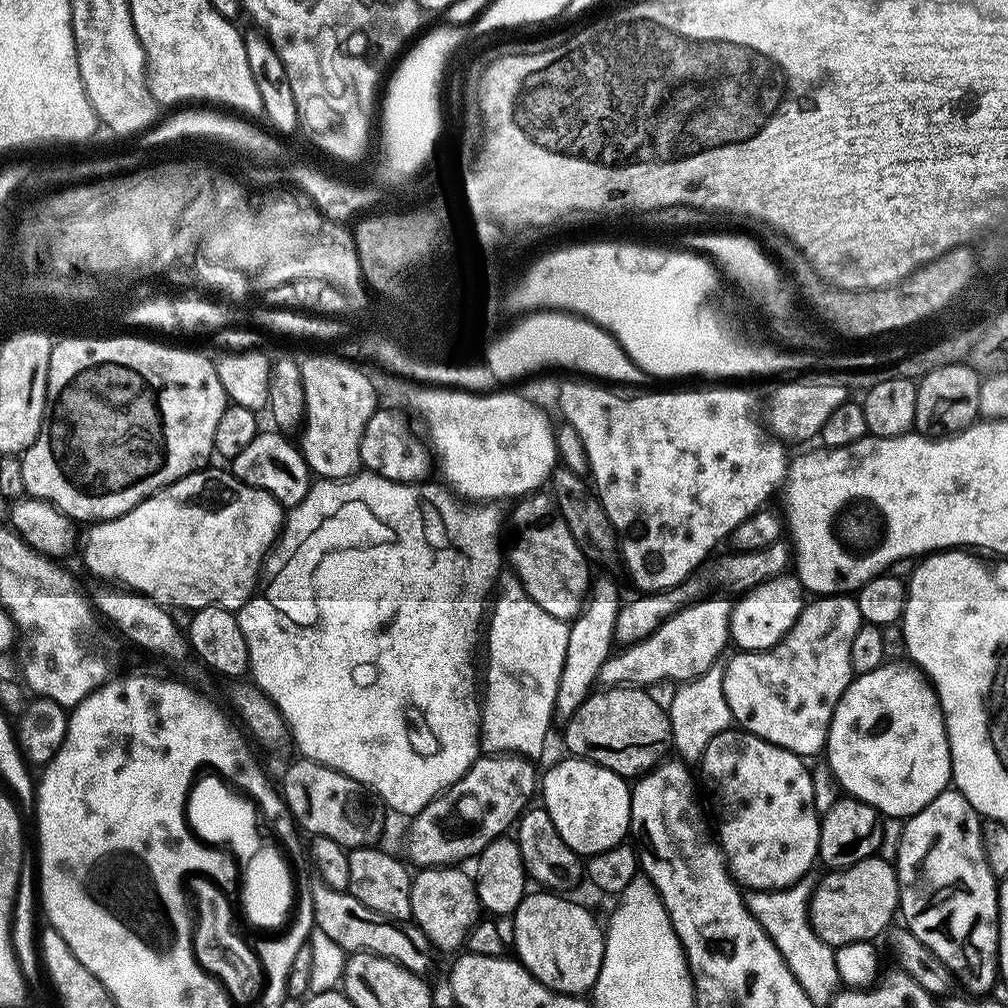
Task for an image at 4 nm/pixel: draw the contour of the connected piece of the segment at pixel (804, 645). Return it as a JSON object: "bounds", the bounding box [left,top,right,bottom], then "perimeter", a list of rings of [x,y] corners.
{"bounds":[724,595,861,756],"perimeter":[[[817,595],[805,603],[792,629],[774,647],[764,652],[737,651],[724,670],[725,700],[733,721],[743,731],[795,756],[823,753],[834,710],[854,679],[850,646],[861,623],[851,595]]]}

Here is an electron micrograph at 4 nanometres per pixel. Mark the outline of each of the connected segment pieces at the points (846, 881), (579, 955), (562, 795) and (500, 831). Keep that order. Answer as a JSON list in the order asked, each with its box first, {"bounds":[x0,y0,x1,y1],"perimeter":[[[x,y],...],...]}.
[{"bounds":[808,856,900,946],"perimeter":[[[867,856],[849,868],[838,868],[815,881],[808,902],[808,921],[822,942],[833,946],[875,941],[888,928],[900,906],[900,877],[893,861],[883,856]]]},{"bounds":[510,890,605,997],"perimeter":[[[551,890],[529,891],[510,917],[516,952],[528,973],[553,992],[583,997],[591,993],[604,961],[605,929],[580,904]]]},{"bounds":[542,758,632,858],"perimeter":[[[567,758],[561,764],[556,764],[548,773],[543,773],[542,776],[542,792],[544,788],[544,801],[542,801],[542,807],[545,812],[548,813],[548,817],[554,822],[554,826],[558,830],[558,834],[562,838],[562,842],[566,842],[566,846],[570,846],[570,850],[580,853],[581,857],[587,858],[593,856],[595,852],[601,852],[602,850],[610,850],[614,845],[621,843],[625,839],[624,835],[629,835],[630,825],[632,822],[632,789],[629,781],[623,776],[619,776],[614,770],[609,768],[603,768],[598,766],[593,760],[582,760],[579,758]]]},{"bounds":[407,754,538,869],"perimeter":[[[484,754],[472,763],[472,768],[454,786],[450,786],[442,796],[431,800],[417,816],[411,817],[408,828],[407,859],[416,863],[417,869],[456,866],[460,860],[471,861],[479,857],[480,851],[492,840],[505,835],[519,821],[529,807],[528,795],[538,788],[538,772],[531,759],[515,754]]]}]

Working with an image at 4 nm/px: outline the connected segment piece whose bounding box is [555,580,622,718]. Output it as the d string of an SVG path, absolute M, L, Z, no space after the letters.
M600 580L597 584L595 581L583 612L571 621L566 642L566 662L562 666L556 695L555 715L557 717L573 716L578 710L578 706L584 704L584 699L588 697L593 691L594 685L599 681L602 666L614 652L614 622L618 618L621 603L621 597L616 597L614 581Z

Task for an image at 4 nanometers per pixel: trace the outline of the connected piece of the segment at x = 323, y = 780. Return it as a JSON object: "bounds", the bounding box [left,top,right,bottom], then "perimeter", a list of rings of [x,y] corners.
{"bounds":[282,758,386,850],"perimeter":[[[300,758],[297,761],[297,764],[289,766],[288,773],[284,776],[284,788],[282,784],[284,802],[297,825],[305,833],[307,833],[306,831],[312,832],[313,837],[334,838],[334,842],[338,842],[343,848],[349,850],[379,845],[381,843],[380,835],[384,832],[384,812],[386,813],[384,801],[365,784],[338,770],[328,768],[324,764],[317,764],[315,760],[307,758]]]}

